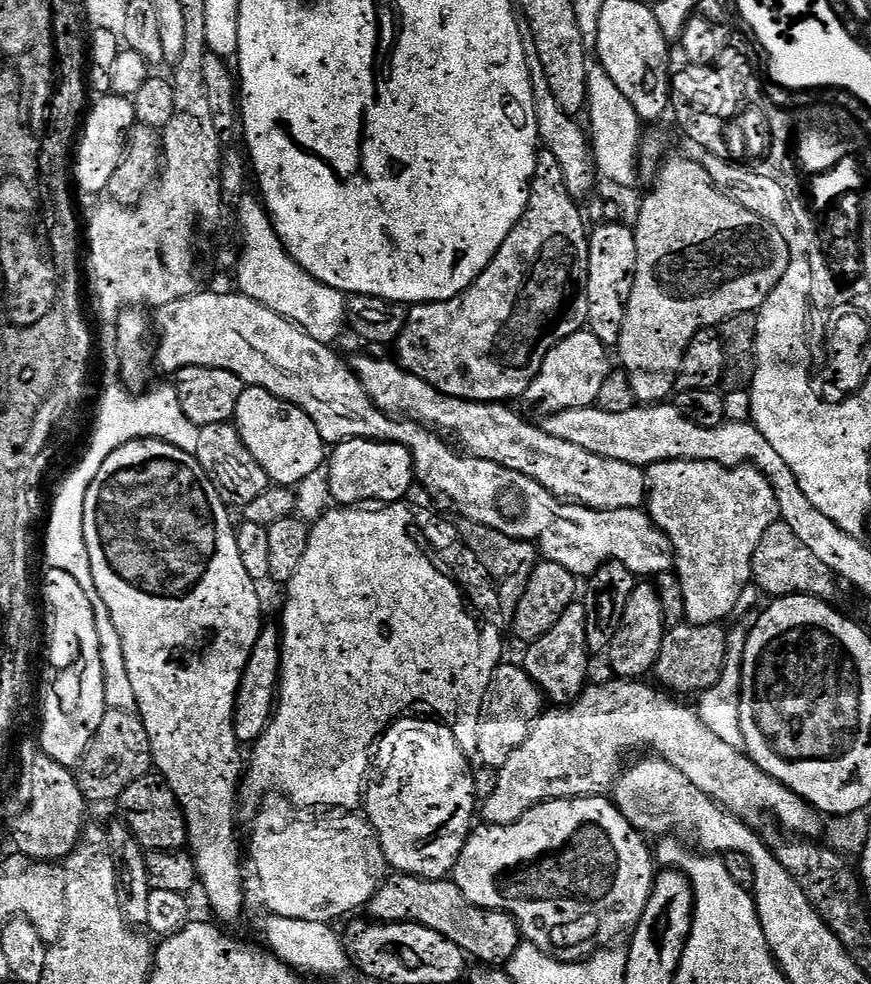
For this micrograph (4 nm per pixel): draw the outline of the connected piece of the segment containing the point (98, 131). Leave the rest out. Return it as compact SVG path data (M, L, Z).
M107 95L93 106L92 113L90 113L91 108L87 113L82 124L82 135L74 152L74 184L77 189L80 187L84 192L103 193L107 189L114 170L124 157L128 132L132 129L132 125L137 123L136 111L129 97Z

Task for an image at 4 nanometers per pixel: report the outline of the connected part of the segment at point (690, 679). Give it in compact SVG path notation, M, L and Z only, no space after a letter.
M687 622L679 624L676 628L667 629L662 638L662 650L658 654L654 669L654 676L661 680L659 683L665 689L673 688L673 690L668 689L673 693L693 692L693 694L699 694L705 692L710 686L714 686L718 682L718 678L725 675L724 663L728 653L728 632L722 629L720 624L690 624Z

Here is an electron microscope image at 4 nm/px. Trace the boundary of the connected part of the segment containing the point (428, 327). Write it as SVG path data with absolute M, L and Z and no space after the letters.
M546 150L536 153L536 169L534 178L530 186L528 195L528 205L522 214L522 218L510 230L506 242L494 254L494 258L478 274L478 278L462 294L458 294L449 300L439 300L433 304L413 304L408 308L408 321L402 330L402 334L394 345L394 356L401 368L406 369L410 374L422 378L422 382L430 382L434 390L446 394L450 398L462 398L463 400L473 400L483 404L499 404L501 402L519 401L524 392L534 382L534 378L539 374L542 362L562 338L570 338L570 334L581 331L588 323L588 238L589 229L584 229L584 220L580 217L581 205L573 200L570 190L566 190L566 178L562 178L562 166L558 166L558 158Z

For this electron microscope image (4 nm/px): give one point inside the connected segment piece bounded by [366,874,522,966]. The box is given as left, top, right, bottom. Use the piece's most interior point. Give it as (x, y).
(492, 937)

